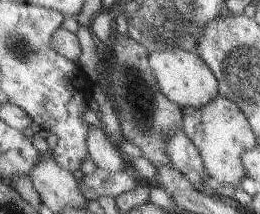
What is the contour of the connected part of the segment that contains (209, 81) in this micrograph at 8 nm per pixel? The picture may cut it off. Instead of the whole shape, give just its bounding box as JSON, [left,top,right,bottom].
[148,49,219,109]

